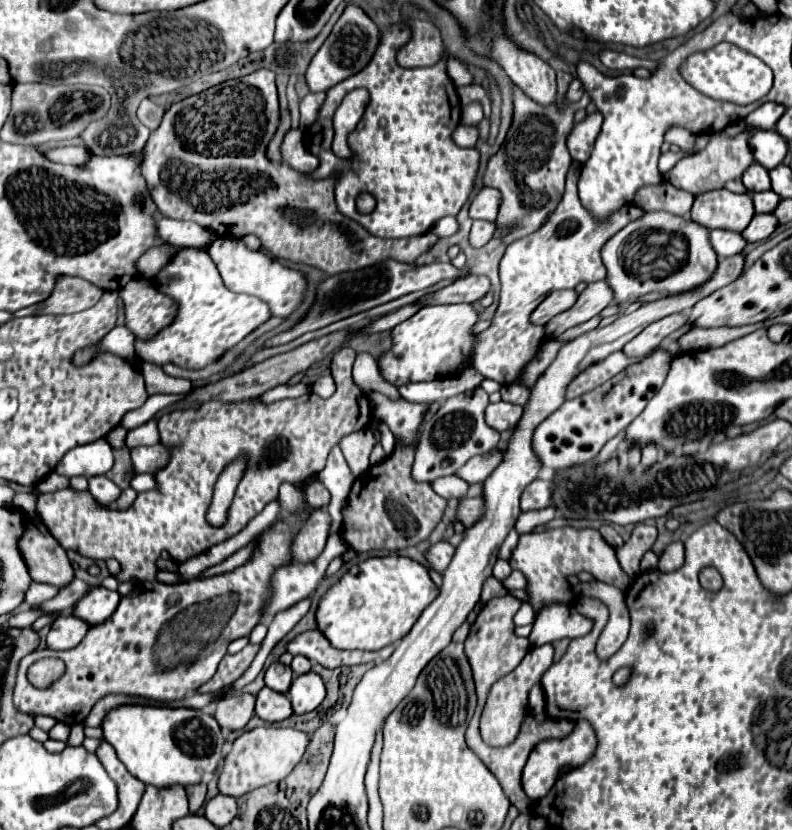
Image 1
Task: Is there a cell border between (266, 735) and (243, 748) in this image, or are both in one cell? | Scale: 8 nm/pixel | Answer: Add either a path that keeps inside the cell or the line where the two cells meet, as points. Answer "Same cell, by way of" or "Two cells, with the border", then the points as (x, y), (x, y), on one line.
Same cell, by way of (251, 737)

